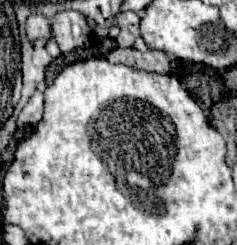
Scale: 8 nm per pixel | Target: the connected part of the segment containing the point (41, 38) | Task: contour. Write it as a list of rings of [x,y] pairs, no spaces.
[[[28,16],[28,20],[26,20],[26,36],[28,36],[28,40],[32,44],[44,46],[52,38],[48,18],[44,18],[44,16]]]

